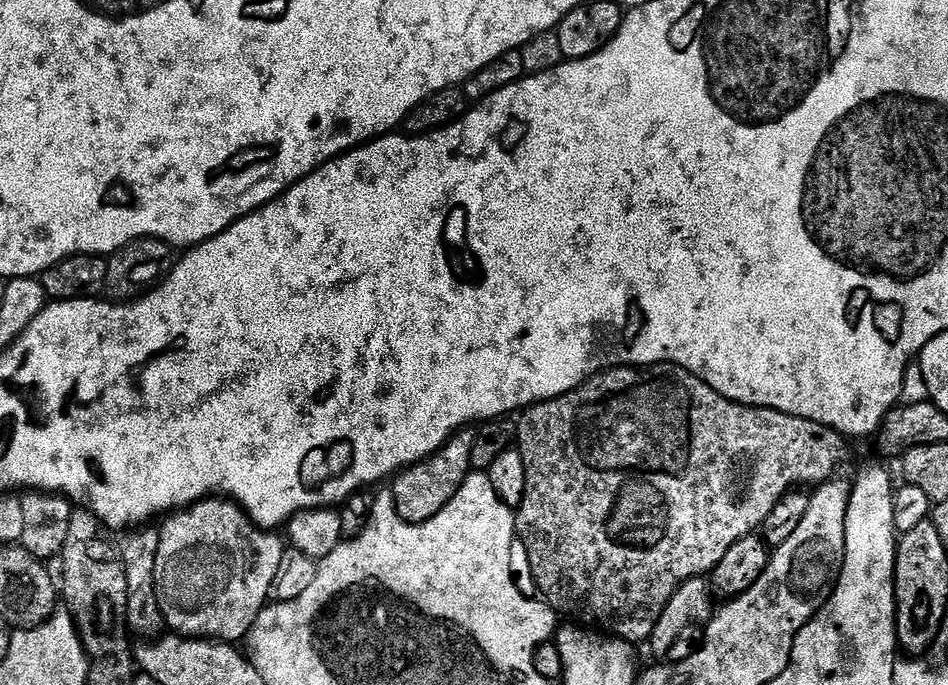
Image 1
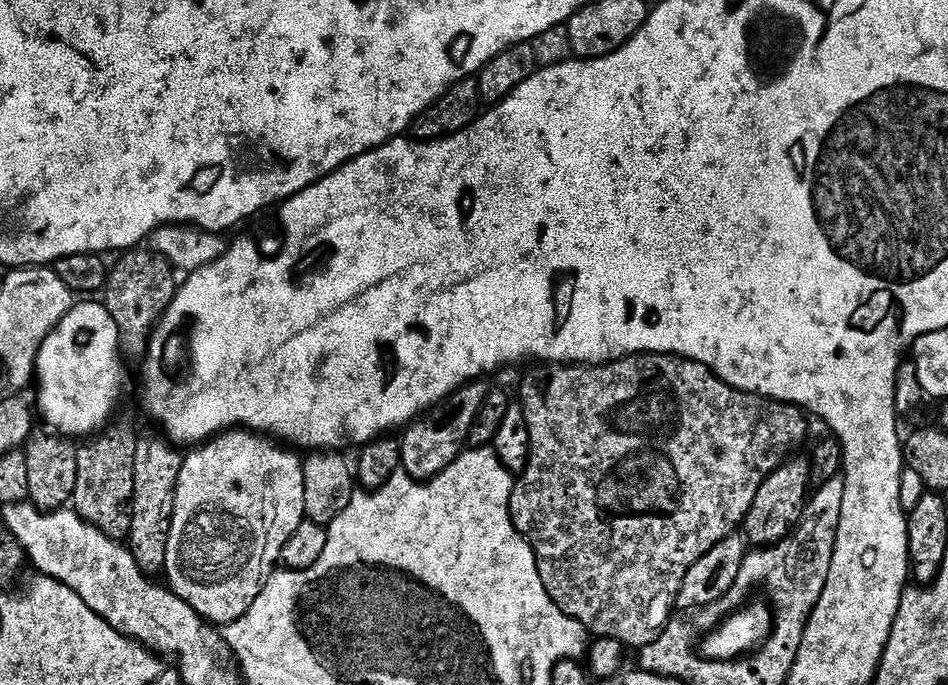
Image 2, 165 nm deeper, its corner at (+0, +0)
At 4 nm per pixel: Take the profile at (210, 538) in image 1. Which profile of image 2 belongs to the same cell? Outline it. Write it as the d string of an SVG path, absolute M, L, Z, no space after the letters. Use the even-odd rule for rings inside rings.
M247 430L222 432L189 452L183 457L181 473L178 474L162 572L176 583L174 588L181 600L185 600L204 620L218 622L216 620L223 616L243 612L256 601L258 594L262 594L264 583L277 571L284 546L306 520L304 460L296 457L297 453L291 447L273 437Z

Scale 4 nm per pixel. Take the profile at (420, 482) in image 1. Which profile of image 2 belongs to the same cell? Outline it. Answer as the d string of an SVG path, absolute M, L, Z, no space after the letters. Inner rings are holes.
M483 379L473 380L471 384L463 384L457 392L452 392L441 400L435 408L409 423L399 437L400 467L410 478L421 482L433 480L438 474L445 472L465 451L469 443L472 428L478 422L478 410L490 399L490 392Z

